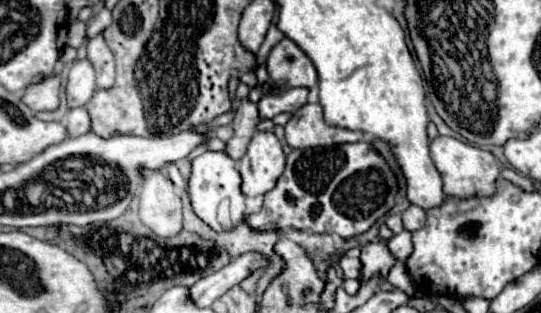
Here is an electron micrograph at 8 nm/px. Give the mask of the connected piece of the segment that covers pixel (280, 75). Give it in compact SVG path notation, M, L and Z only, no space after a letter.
M283 38L267 56L267 72L273 84L289 88L317 86L317 70L307 54L289 38Z

